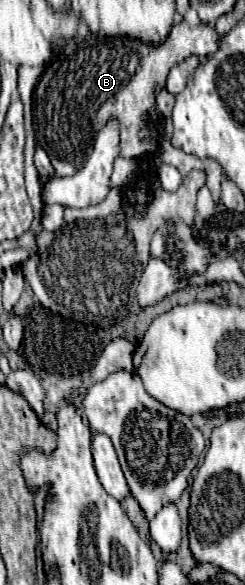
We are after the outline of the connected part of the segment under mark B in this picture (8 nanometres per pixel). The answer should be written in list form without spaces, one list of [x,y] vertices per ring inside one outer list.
[[[180,21],[180,23],[172,25],[172,31],[168,33],[166,41],[158,43],[158,45],[156,43],[142,43],[140,39],[132,39],[132,37],[90,35],[84,41],[68,41],[62,47],[56,47],[56,51],[54,51],[48,67],[44,69],[44,73],[42,73],[42,77],[36,85],[36,91],[34,91],[36,141],[48,153],[50,163],[54,167],[54,175],[42,175],[40,181],[48,183],[52,177],[74,175],[88,161],[88,155],[92,153],[96,133],[104,127],[104,123],[110,117],[116,117],[120,121],[122,157],[146,157],[146,155],[160,157],[164,163],[174,165],[181,175],[187,175],[192,169],[204,169],[206,171],[206,185],[210,187],[210,193],[216,199],[216,203],[220,203],[220,199],[222,199],[220,183],[222,183],[222,177],[224,177],[222,167],[214,159],[200,161],[194,155],[186,155],[184,151],[168,145],[166,139],[154,139],[156,131],[152,131],[146,123],[146,115],[148,115],[148,111],[154,109],[156,95],[164,89],[170,69],[180,65],[182,61],[186,61],[192,55],[198,55],[198,57],[214,55],[218,51],[218,47],[220,47],[220,35],[214,27],[204,25],[204,23],[200,23],[196,27],[190,27],[186,21]]]

